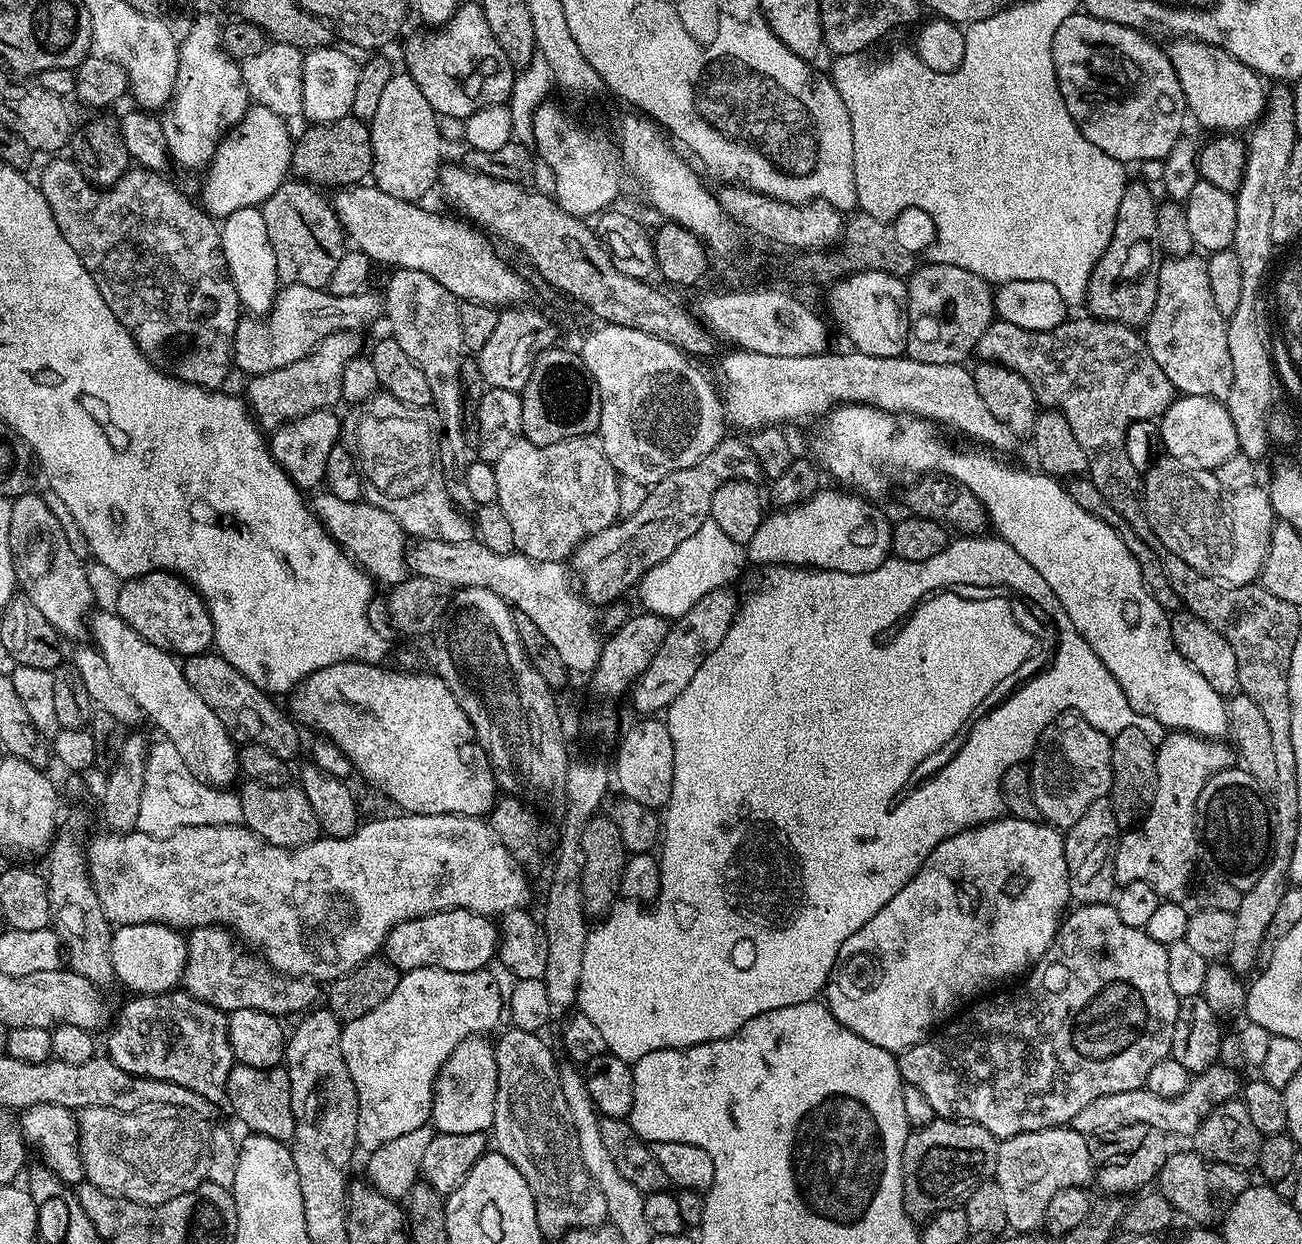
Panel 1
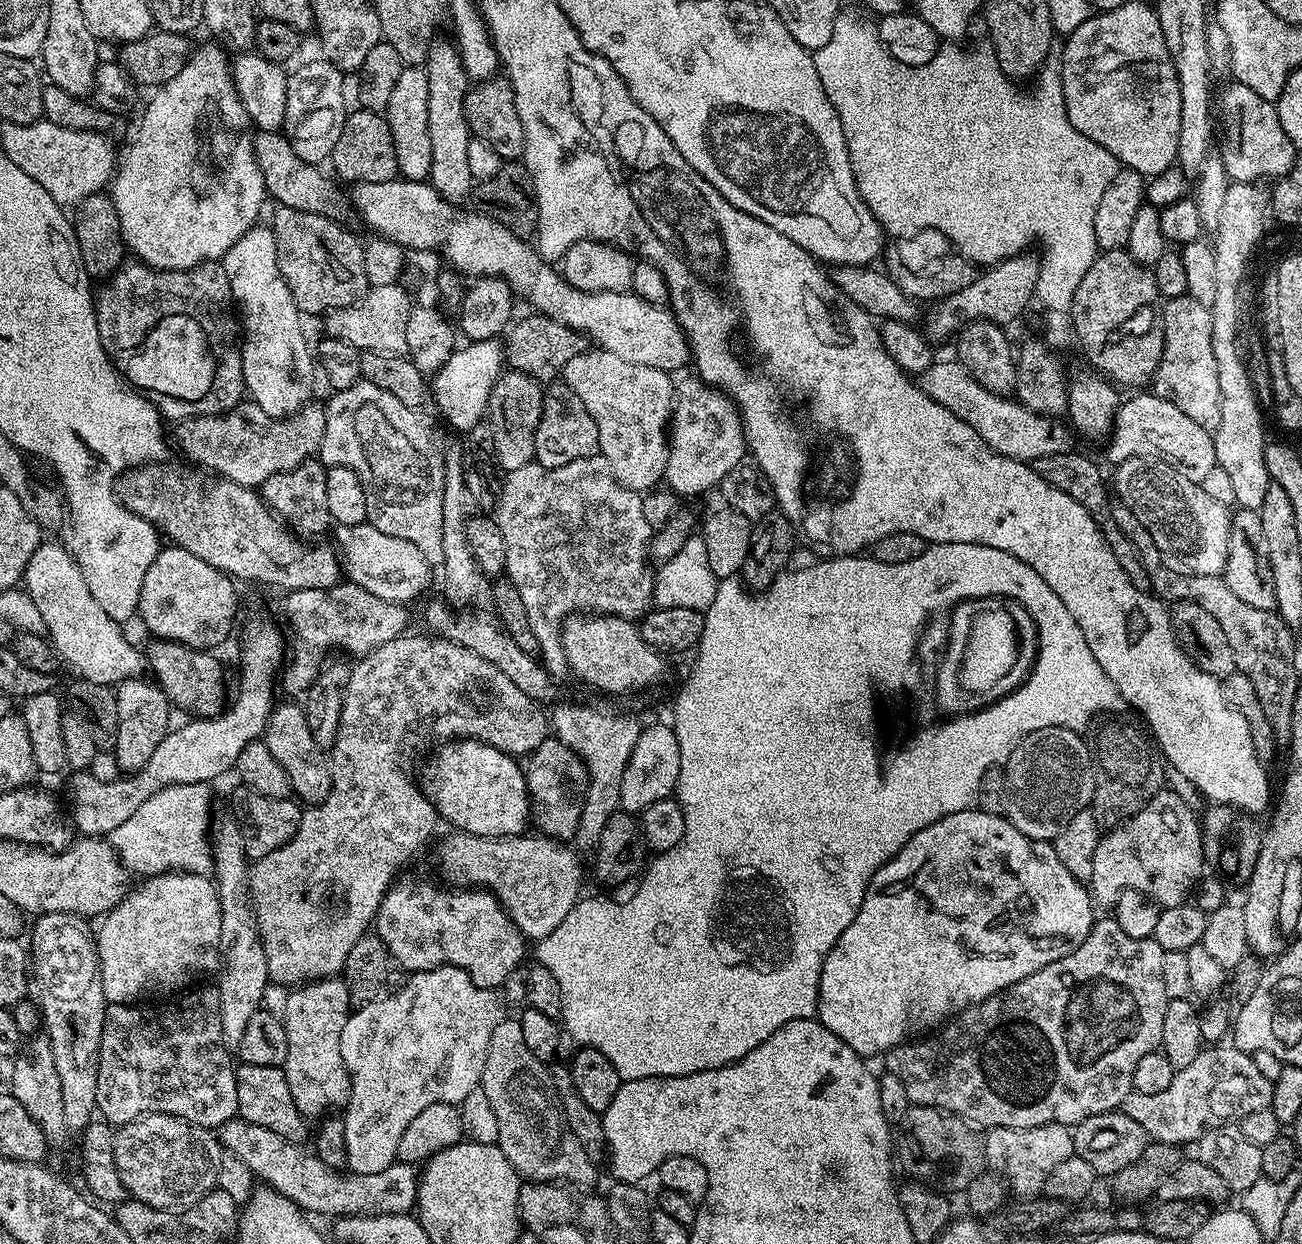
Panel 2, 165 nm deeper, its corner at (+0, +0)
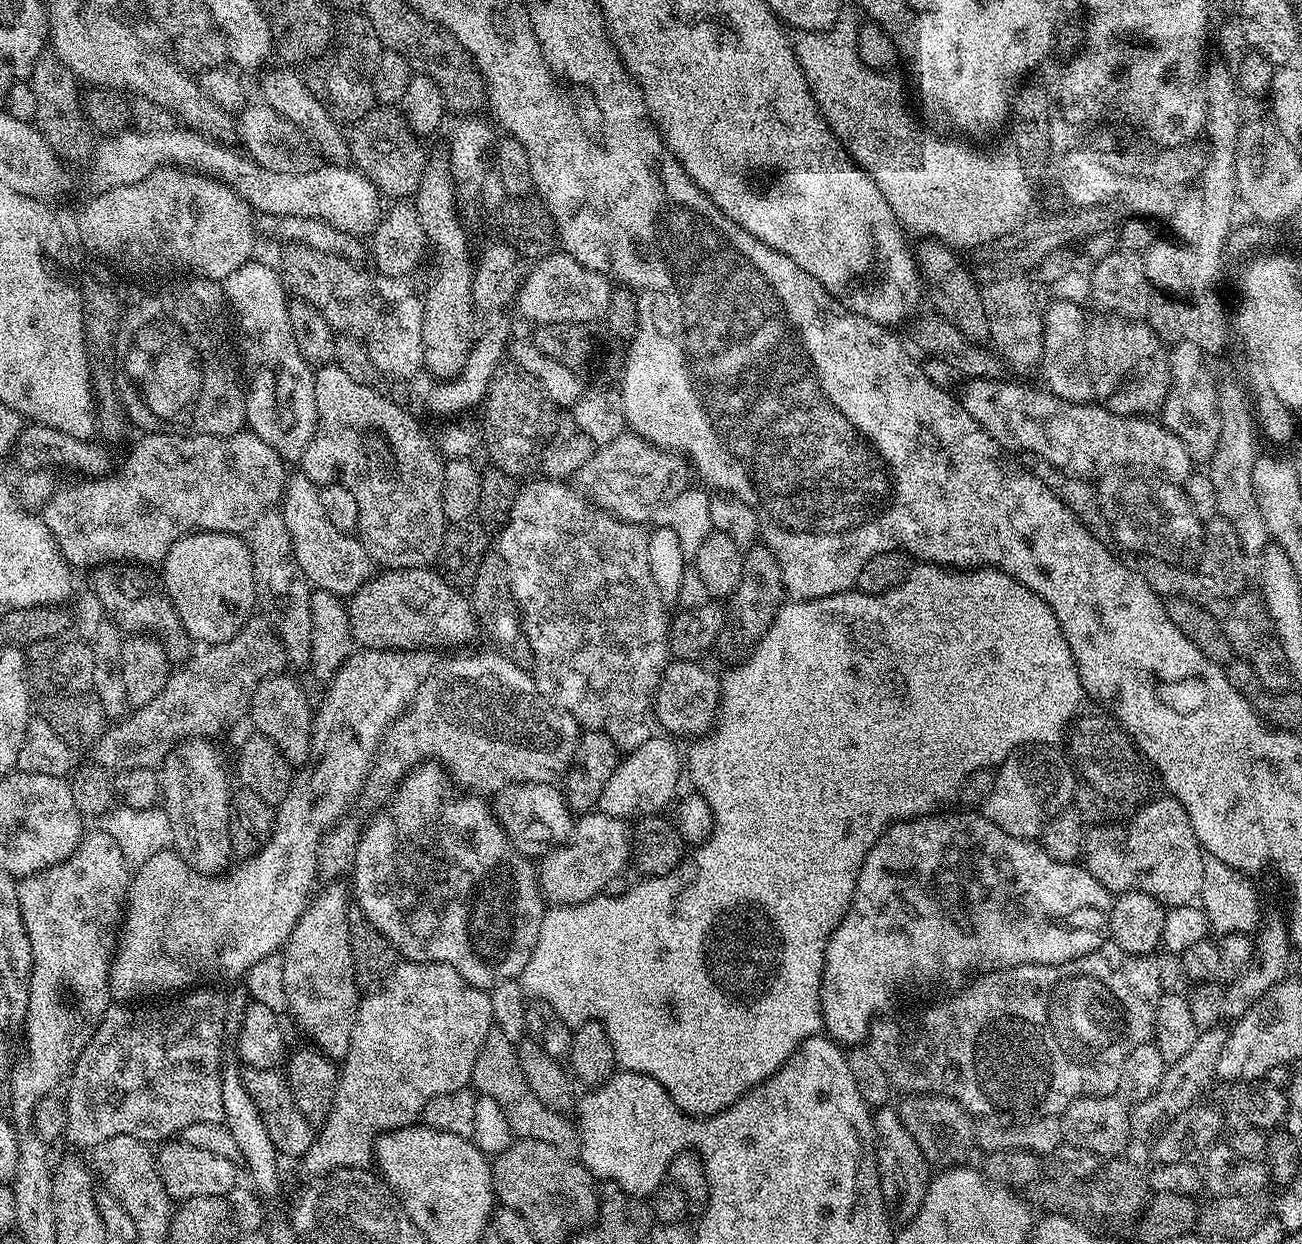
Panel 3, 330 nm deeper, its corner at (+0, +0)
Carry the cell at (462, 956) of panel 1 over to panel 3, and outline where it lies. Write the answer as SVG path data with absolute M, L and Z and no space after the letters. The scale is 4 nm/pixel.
M424 762L395 785L396 793L389 798L388 805L368 825L363 825L360 841L356 843L356 860L350 869L350 884L354 889L355 903L364 911L366 918L374 922L376 929L396 947L397 953L405 961L413 964L448 964L467 984L488 990L503 980L516 980L523 973L526 962L530 962L534 946L540 943L538 934L546 919L546 901L540 891L538 872L533 861L509 842L503 826L496 820L493 805L489 801L487 804L484 801L487 799L476 794L455 796L447 784L450 784L450 776L441 765Z

